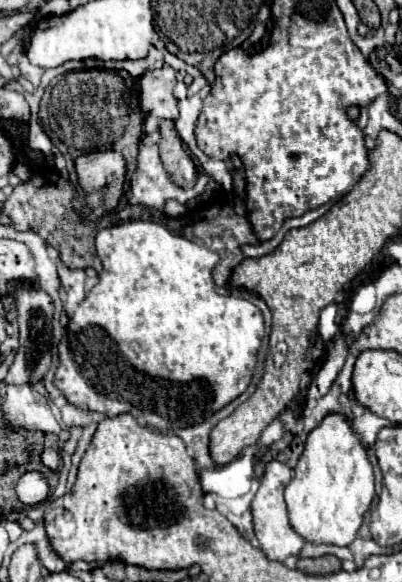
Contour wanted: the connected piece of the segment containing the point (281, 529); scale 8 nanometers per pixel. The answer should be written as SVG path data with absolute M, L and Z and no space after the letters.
M272 460L266 466L266 472L264 472L264 476L260 480L260 490L256 492L256 496L252 500L252 516L254 516L256 538L260 542L260 548L266 554L266 558L276 560L276 562L284 562L288 556L298 556L300 550L306 544L306 540L288 522L284 490L286 490L290 480L292 480L292 470L286 464L278 462L278 460Z

